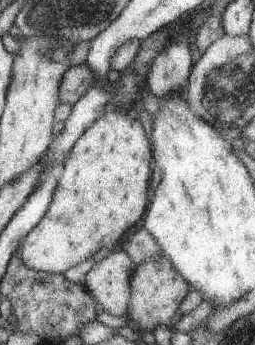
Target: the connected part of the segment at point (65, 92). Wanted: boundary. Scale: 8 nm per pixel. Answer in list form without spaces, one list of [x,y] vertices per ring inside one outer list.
[[[86,64],[71,66],[59,84],[59,100],[74,106],[95,83],[95,72]]]

